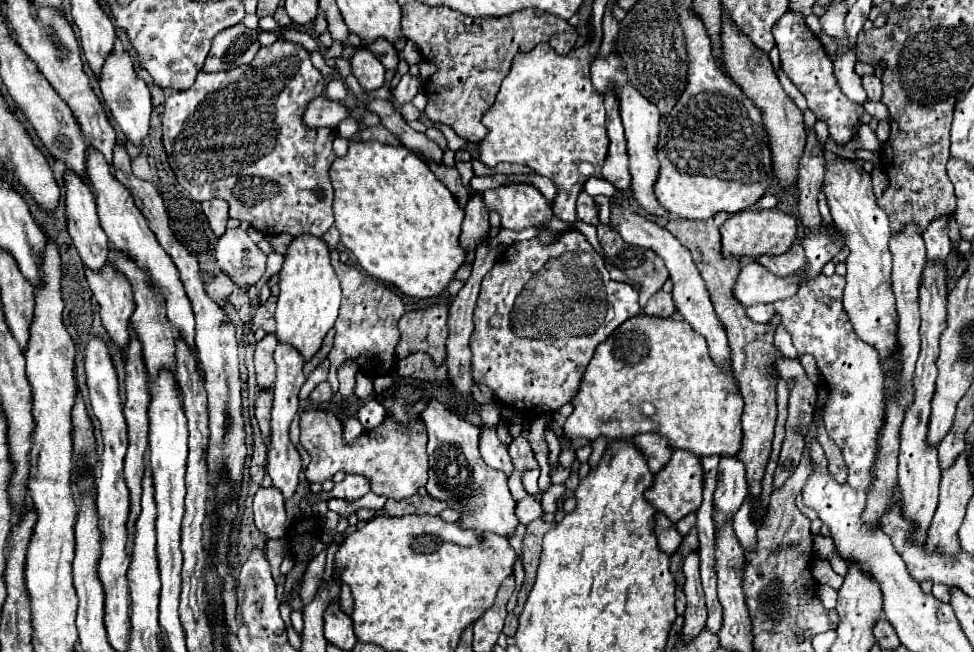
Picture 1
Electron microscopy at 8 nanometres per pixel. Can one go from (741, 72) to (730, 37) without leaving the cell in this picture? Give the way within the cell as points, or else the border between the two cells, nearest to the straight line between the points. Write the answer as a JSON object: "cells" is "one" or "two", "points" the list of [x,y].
{"cells":"one","points":[[734,57]]}

